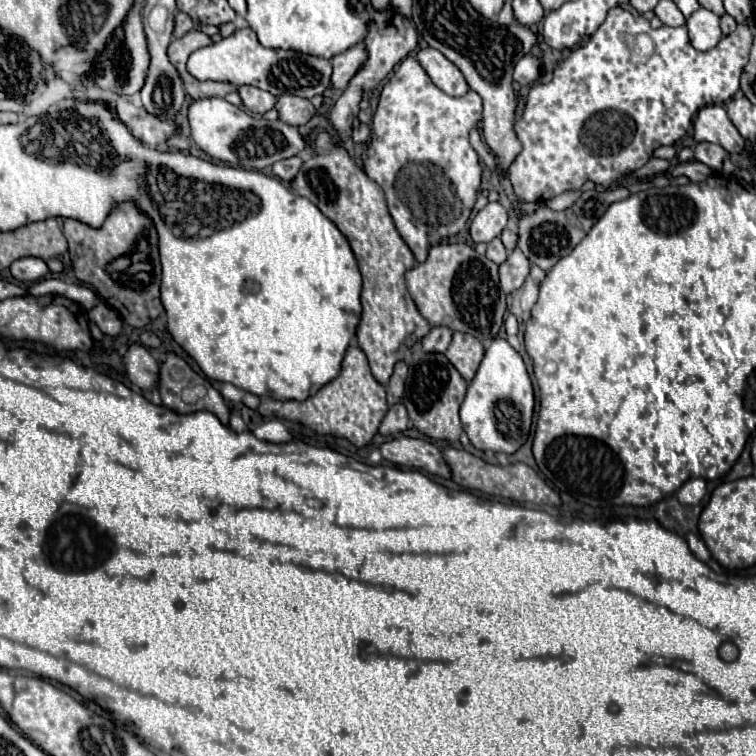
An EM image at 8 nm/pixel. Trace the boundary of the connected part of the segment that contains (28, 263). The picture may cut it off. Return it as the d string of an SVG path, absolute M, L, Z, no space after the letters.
M28 256L28 258L14 260L12 266L10 266L10 272L20 282L36 282L38 278L48 274L48 266L46 266L46 262L42 258Z

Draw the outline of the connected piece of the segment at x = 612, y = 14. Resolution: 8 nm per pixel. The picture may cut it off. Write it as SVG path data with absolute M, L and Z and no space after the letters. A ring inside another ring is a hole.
M612 8L606 16L606 20L600 24L600 28L588 38L584 40L580 46L572 48L570 56L566 60L560 60L556 66L554 66L554 78L552 82L548 84L534 84L528 92L528 98L526 98L526 106L524 106L524 112L522 112L522 118L514 124L514 132L516 132L516 138L520 140L522 144L522 152L514 158L514 162L510 164L508 168L508 178L514 186L514 192L518 194L518 198L526 200L526 202L546 202L566 190L578 190L586 180L592 180L594 184L602 184L602 186L610 186L614 184L624 172L628 170L638 170L642 168L652 152L660 146L672 146L674 142L678 142L686 130L690 128L692 124L692 118L694 114L700 110L700 106L708 106L708 104L724 104L728 102L738 90L740 90L740 74L748 62L748 54L750 54L750 46L752 46L752 30L744 24L738 24L734 32L730 32L728 36L722 36L718 46L706 50L706 52L700 52L696 50L694 46L690 46L690 40L688 40L688 34L686 34L686 26L678 26L678 28L670 28L670 26L662 26L658 30L654 30L650 26L650 22L636 14L636 12L630 12L630 10L622 10L622 8ZM644 38L644 52L642 52L642 46L638 46L638 40Z

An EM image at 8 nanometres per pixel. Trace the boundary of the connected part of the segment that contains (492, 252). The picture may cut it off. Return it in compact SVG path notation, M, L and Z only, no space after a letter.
M494 238L492 242L488 242L486 258L490 258L496 264L502 264L506 260L506 256L508 256L508 252L506 252L506 248L504 248L504 244L502 244L500 238Z

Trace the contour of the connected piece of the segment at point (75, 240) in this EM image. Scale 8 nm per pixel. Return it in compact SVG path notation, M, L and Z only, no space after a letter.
M134 200L116 204L100 228L90 228L80 220L64 218L64 236L70 244L76 278L96 290L108 306L114 306L124 322L134 328L144 328L164 312L160 302L162 272L158 258L158 232L154 222Z

